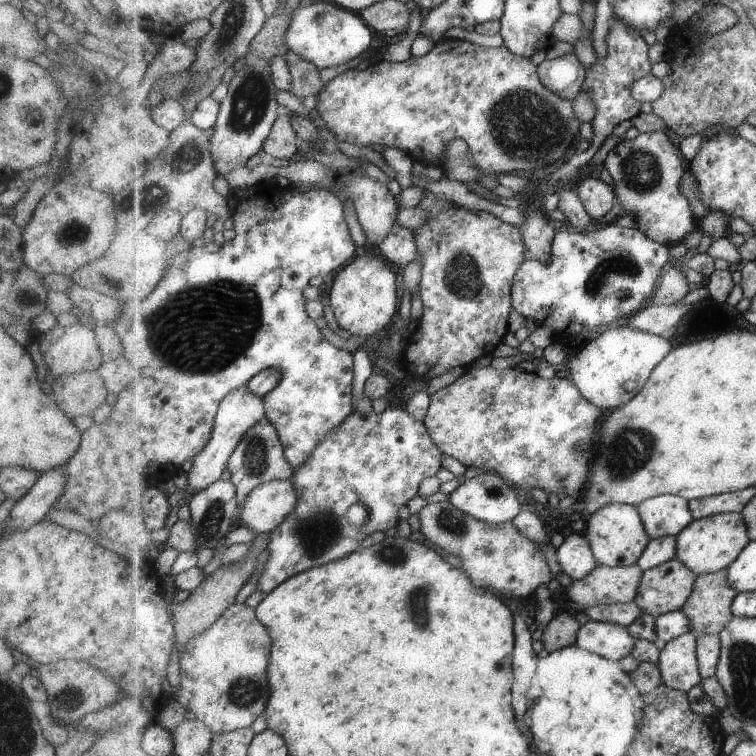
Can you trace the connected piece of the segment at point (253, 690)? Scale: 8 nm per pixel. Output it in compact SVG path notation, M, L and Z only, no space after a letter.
M236 602L207 632L187 642L185 650L179 655L179 686L169 697L179 702L185 709L191 710L196 718L202 720L214 733L247 728L261 716L261 712L266 712L271 698L271 684L267 674L271 648L273 648L271 630L259 620L256 608Z

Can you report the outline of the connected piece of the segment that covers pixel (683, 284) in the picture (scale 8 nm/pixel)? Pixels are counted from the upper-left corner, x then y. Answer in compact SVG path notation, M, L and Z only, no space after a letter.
M674 262L663 273L650 304L672 305L683 300L693 288L684 267L678 262Z

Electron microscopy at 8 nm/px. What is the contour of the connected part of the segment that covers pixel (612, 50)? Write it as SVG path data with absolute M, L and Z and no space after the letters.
M623 18L610 19L609 31L605 36L608 53L605 58L599 58L587 69L586 76L582 82L582 89L589 92L591 100L596 108L594 119L591 122L593 133L593 146L583 152L581 156L573 156L569 160L569 166L585 166L599 152L599 149L609 134L614 134L615 128L621 123L628 122L641 113L641 105L631 94L631 88L635 80L651 74L651 60L649 60L649 44L640 32L633 30L631 24L627 24Z

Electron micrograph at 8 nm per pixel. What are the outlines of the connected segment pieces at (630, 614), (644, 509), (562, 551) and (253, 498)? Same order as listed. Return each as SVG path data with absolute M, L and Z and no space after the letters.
M635 601L629 603L619 603L611 605L597 605L583 610L593 621L609 622L611 624L621 624L621 626L631 626L645 612L639 608Z
M679 495L647 498L637 508L651 539L677 536L694 520L689 501Z
M573 532L563 540L557 556L564 574L573 580L583 580L597 568L598 559L584 532Z
M275 479L255 488L241 502L237 519L257 534L270 533L297 510L297 504L299 492L294 479Z

